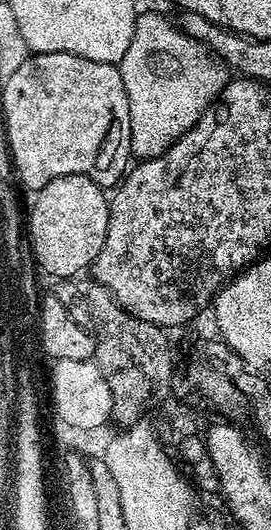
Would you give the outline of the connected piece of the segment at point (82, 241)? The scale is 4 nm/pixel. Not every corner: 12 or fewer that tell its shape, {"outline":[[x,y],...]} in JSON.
{"outline":[[87,175],[36,190],[27,242],[36,268],[73,279],[92,266],[109,222]]}

